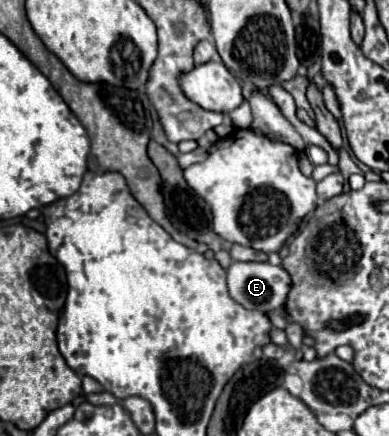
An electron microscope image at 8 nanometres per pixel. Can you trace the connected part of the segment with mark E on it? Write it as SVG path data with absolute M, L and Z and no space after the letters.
M233 262L227 270L227 288L243 308L265 314L283 306L291 280L281 266L269 262Z

